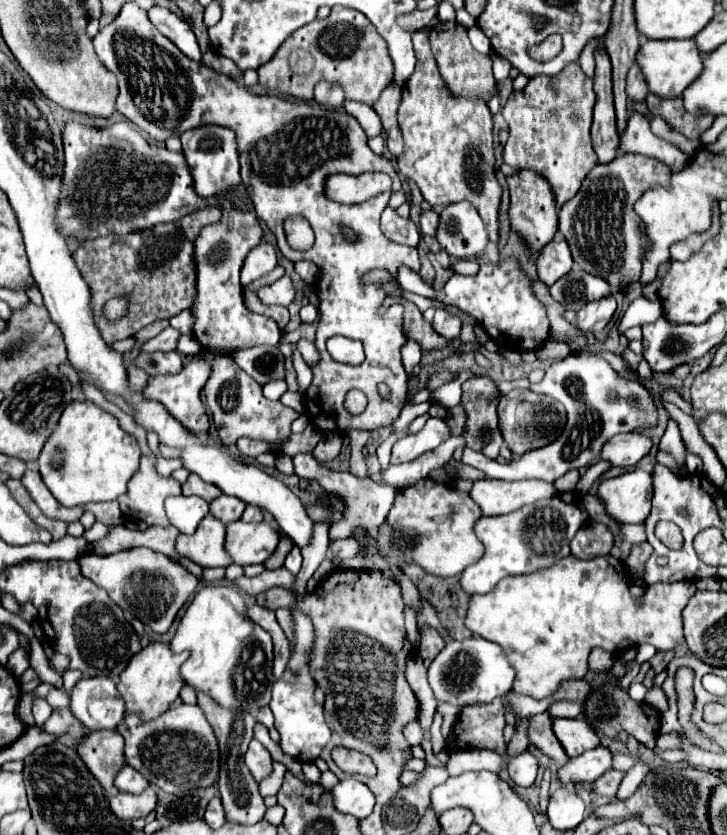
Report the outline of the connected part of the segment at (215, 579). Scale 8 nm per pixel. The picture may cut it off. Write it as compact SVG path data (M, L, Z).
M203 569L203 575L201 575L201 581L203 583L219 583L223 581L225 577L225 569Z

